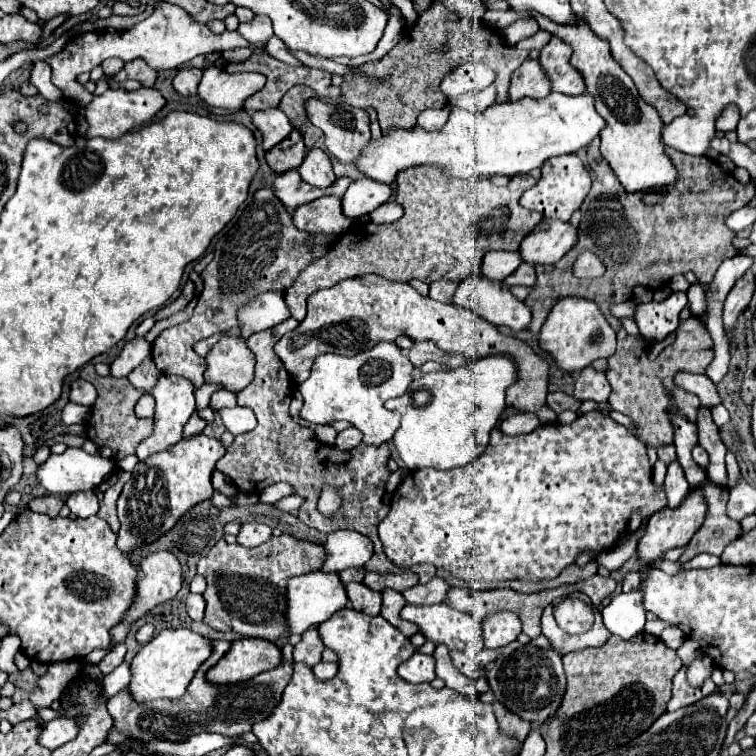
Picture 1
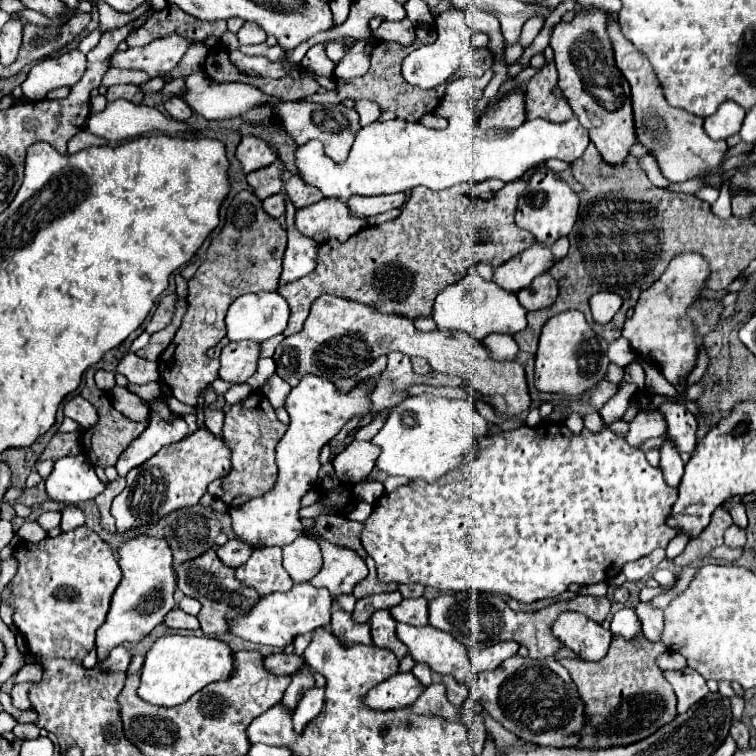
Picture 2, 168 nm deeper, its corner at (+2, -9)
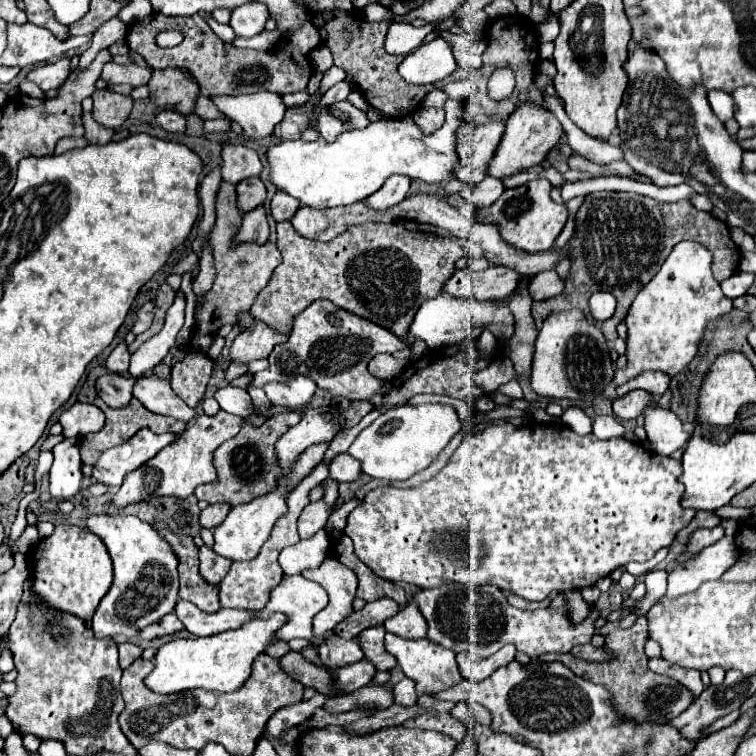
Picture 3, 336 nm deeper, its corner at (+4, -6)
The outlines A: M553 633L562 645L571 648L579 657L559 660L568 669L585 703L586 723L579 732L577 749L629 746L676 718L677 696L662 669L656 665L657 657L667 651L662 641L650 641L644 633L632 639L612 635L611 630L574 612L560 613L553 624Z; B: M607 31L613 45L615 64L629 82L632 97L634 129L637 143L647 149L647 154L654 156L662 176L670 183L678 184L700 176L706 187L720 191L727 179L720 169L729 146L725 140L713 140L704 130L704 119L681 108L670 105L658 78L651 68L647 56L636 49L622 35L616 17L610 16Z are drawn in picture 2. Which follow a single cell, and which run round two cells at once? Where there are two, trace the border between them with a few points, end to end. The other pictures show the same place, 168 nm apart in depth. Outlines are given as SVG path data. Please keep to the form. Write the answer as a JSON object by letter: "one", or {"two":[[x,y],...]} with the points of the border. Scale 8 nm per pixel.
{"A":{"two":[[612,635],[608,649],[600,659],[579,659]]},"B":"one"}

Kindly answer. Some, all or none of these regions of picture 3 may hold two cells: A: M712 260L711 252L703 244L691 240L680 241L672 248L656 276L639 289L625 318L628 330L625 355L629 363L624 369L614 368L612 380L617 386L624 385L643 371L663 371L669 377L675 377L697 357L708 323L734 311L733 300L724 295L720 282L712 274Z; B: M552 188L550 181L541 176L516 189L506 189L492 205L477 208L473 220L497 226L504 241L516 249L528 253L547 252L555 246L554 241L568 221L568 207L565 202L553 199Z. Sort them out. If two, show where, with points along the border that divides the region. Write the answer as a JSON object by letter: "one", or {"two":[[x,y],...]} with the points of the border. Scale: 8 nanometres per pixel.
{"A":"one","B":"one"}

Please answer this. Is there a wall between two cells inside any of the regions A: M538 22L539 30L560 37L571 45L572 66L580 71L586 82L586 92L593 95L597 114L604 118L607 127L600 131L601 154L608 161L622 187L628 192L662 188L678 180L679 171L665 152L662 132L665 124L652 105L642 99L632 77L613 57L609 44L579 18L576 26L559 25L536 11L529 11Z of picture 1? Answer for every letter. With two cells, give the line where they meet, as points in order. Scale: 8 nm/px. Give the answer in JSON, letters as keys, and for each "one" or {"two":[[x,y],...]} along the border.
{"A":"one"}

